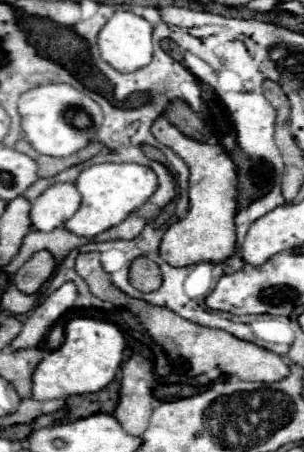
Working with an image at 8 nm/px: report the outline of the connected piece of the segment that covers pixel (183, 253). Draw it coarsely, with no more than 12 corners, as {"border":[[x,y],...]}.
{"border":[[164,115],[152,135],[190,167],[160,257],[218,263],[236,243],[236,167]]}

